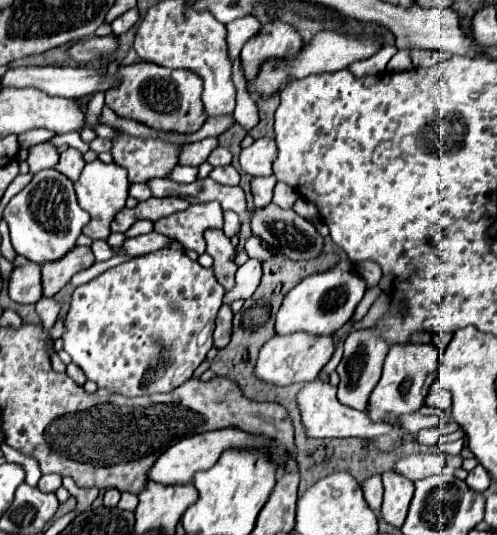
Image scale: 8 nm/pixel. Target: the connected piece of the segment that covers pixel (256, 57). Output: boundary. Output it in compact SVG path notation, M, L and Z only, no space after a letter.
M280 20L268 22L260 28L260 34L254 36L246 46L242 48L242 74L244 78L254 78L258 74L258 68L268 58L284 58L292 56L302 48L300 34Z

